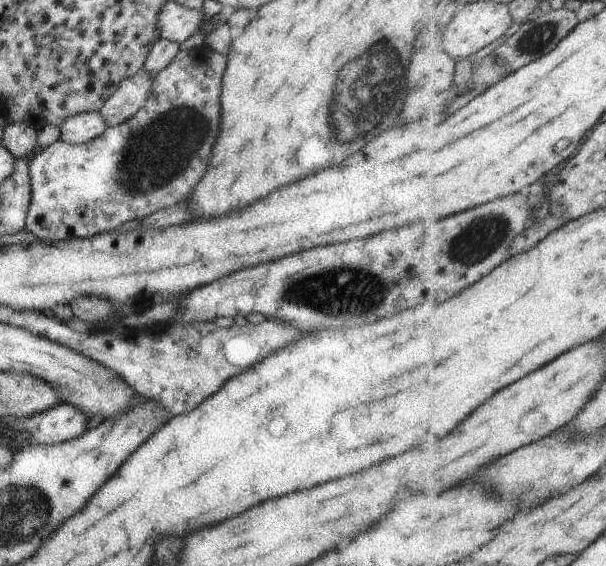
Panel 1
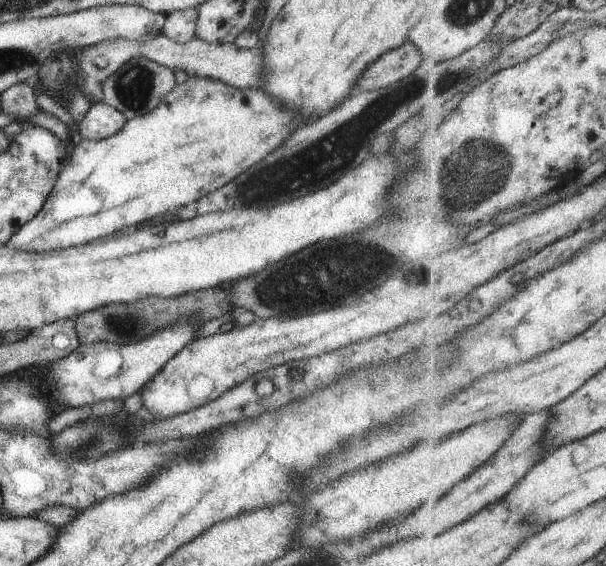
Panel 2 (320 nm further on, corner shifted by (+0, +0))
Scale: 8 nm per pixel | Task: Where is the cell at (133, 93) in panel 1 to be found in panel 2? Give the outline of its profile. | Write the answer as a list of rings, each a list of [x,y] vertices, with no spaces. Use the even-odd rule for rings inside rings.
[[[133,57],[125,61],[121,68],[111,73],[102,82],[101,102],[120,112],[126,120],[145,114],[153,110],[161,102],[161,99],[176,85],[173,73],[174,70],[172,68],[158,65],[144,58]]]

